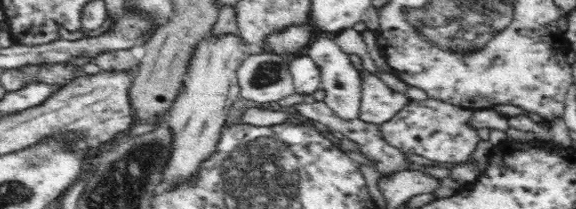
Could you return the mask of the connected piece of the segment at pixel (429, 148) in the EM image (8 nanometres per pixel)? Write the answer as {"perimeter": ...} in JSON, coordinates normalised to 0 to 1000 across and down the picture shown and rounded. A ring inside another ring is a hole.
{"perimeter":[[[752,469],[710,478],[689,550],[663,589],[658,612],[670,684],[689,703],[689,718],[696,713],[703,737],[727,742],[752,775],[797,785],[816,766],[835,675],[828,622],[813,593],[821,536]]]}

